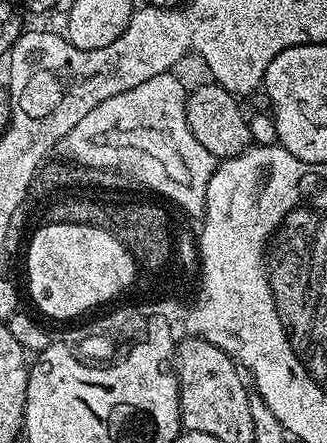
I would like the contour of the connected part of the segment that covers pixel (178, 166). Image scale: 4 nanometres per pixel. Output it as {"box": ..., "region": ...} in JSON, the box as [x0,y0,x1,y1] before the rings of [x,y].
{"box":[55,71,219,219],"region":[[[170,71],[143,83],[131,91],[120,92],[99,103],[99,107],[83,115],[55,148],[56,154],[85,167],[121,171],[153,192],[169,199],[196,219],[205,214],[206,189],[219,161],[195,138],[186,121],[186,99],[189,91]]]}

